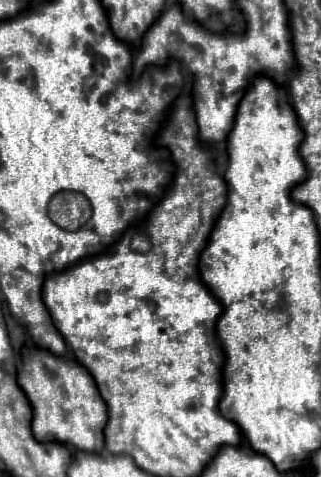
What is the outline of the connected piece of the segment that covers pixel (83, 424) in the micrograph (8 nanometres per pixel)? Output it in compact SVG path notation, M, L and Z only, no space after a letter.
M23 350L23 362L19 368L19 378L23 392L27 394L27 400L33 406L33 436L39 442L61 442L71 444L73 448L81 452L101 452L105 448L105 424L107 424L107 404L101 400L101 394L97 392L97 386L93 384L93 378L81 364L77 364L75 358L59 358L45 350Z

